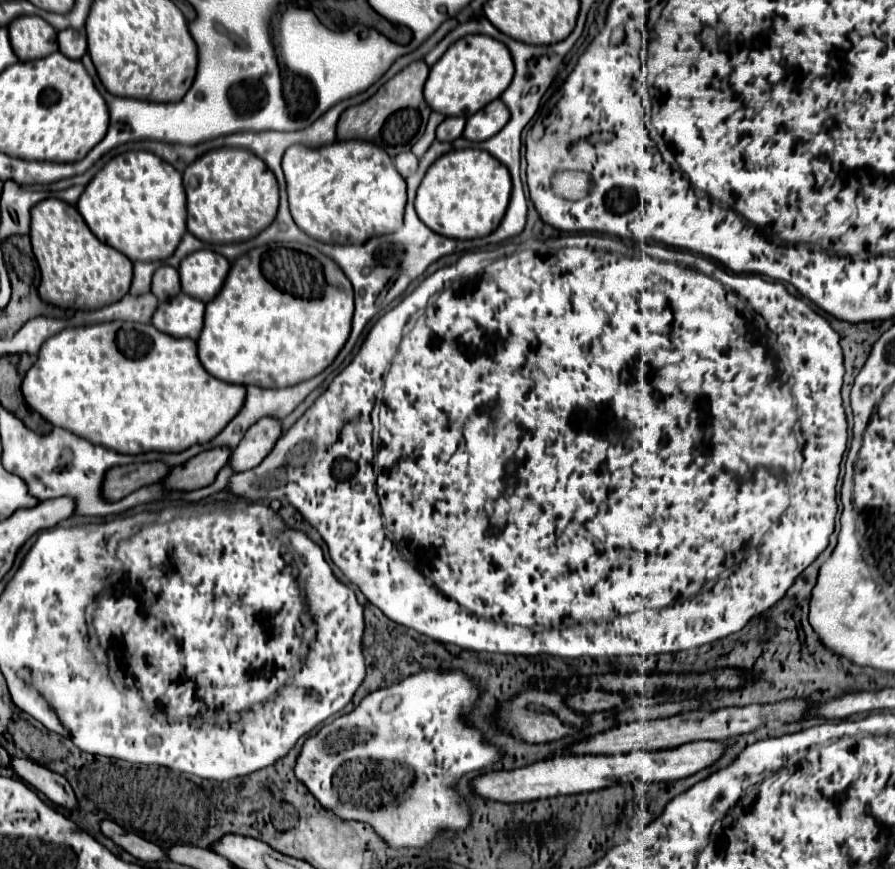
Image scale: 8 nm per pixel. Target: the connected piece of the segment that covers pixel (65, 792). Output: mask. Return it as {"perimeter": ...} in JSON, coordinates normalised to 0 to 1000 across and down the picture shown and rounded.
{"perimeter":[[[12,872],[12,881],[30,902],[35,902],[44,911],[48,911],[57,923],[61,923],[75,932],[86,930],[84,911],[68,891],[57,888],[55,884],[50,884],[48,879],[41,879],[37,875]]]}

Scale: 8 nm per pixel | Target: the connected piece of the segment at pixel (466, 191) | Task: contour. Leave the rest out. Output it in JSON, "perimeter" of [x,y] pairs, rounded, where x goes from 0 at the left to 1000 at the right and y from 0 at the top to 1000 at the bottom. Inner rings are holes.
{"perimeter":[[[504,173],[488,182],[477,196],[464,226],[464,244],[475,260],[482,260],[488,269],[511,276],[528,276],[549,269],[569,235],[571,203],[569,196],[549,182],[542,173]]]}

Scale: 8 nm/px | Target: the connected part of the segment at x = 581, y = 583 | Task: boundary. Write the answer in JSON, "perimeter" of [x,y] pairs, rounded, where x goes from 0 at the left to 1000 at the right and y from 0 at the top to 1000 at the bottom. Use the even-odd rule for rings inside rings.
{"perimeter":[[[644,268],[644,269],[637,269],[637,270],[635,270],[635,272],[628,272],[628,273],[621,273],[621,274],[615,274],[615,275],[611,275],[611,276],[600,276],[600,275],[594,275],[594,276],[590,276],[590,277],[588,277],[588,278],[584,278],[584,280],[581,280],[581,281],[574,281],[574,280],[573,280],[573,278],[564,278],[564,280],[562,280],[562,281],[559,281],[559,282],[556,282],[556,283],[554,283],[554,284],[551,284],[551,285],[549,285],[549,287],[543,287],[543,288],[535,288],[535,289],[531,289],[531,290],[521,290],[521,291],[518,291],[518,292],[517,292],[517,295],[515,295],[515,297],[513,297],[513,301],[511,301],[511,304],[506,304],[506,306],[497,306],[497,308],[493,308],[493,311],[488,311],[488,313],[486,313],[486,315],[482,315],[482,318],[479,318],[479,320],[475,320],[475,322],[473,322],[473,325],[470,325],[470,327],[468,327],[468,329],[466,329],[466,331],[464,331],[464,334],[461,334],[461,336],[459,336],[459,338],[457,338],[457,341],[453,341],[453,343],[450,343],[450,345],[448,345],[448,348],[446,348],[446,350],[444,350],[444,352],[441,352],[441,354],[437,354],[437,357],[435,357],[435,359],[432,359],[432,361],[428,361],[428,364],[426,364],[426,366],[423,366],[423,368],[421,368],[421,371],[419,371],[419,375],[417,375],[417,377],[415,377],[415,382],[412,382],[412,384],[410,384],[410,389],[408,389],[408,394],[406,394],[406,396],[403,396],[403,400],[401,400],[401,405],[399,405],[399,410],[397,410],[397,412],[394,412],[394,414],[392,414],[392,419],[390,419],[390,421],[388,421],[388,423],[385,423],[385,426],[383,426],[383,428],[379,428],[379,430],[377,430],[377,433],[374,433],[374,435],[372,435],[372,440],[370,440],[370,442],[368,442],[368,446],[365,446],[365,449],[363,449],[363,451],[361,451],[361,453],[359,453],[359,456],[356,456],[356,458],[354,458],[354,460],[352,460],[352,465],[350,465],[350,467],[347,467],[347,470],[345,470],[345,472],[343,472],[343,474],[341,474],[341,476],[339,476],[339,479],[336,479],[336,481],[334,481],[334,483],[332,483],[332,486],[330,486],[330,488],[327,488],[327,490],[325,490],[325,493],[323,493],[323,495],[321,495],[321,497],[318,497],[318,499],[316,499],[316,502],[314,502],[314,504],[312,504],[312,506],[309,506],[309,511],[307,511],[307,516],[305,516],[305,518],[303,518],[303,522],[301,522],[301,525],[298,525],[298,527],[296,527],[296,532],[294,532],[294,534],[292,534],[292,536],[287,536],[287,539],[280,539],[280,541],[274,541],[274,543],[267,543],[267,545],[263,545],[263,548],[260,548],[260,550],[258,550],[258,557],[256,557],[256,562],[258,562],[258,564],[260,564],[260,566],[263,566],[263,568],[267,568],[267,571],[276,571],[276,573],[278,573],[278,575],[289,575],[289,573],[318,573],[318,575],[323,575],[323,580],[327,580],[327,582],[330,582],[330,585],[332,585],[332,587],[334,587],[334,589],[336,589],[336,591],[339,591],[339,596],[341,596],[341,598],[343,598],[343,601],[345,601],[345,603],[347,603],[347,605],[350,605],[350,608],[354,608],[354,612],[356,612],[356,614],[359,614],[359,619],[361,619],[361,621],[363,621],[363,624],[365,624],[365,628],[368,628],[368,640],[370,640],[370,644],[372,644],[372,647],[374,647],[374,649],[377,649],[377,651],[379,651],[379,654],[381,654],[381,656],[383,656],[383,661],[385,661],[385,663],[388,663],[388,665],[390,665],[390,667],[392,667],[392,670],[394,670],[394,672],[397,672],[397,674],[401,674],[401,677],[403,677],[403,681],[406,681],[406,684],[408,684],[408,686],[410,686],[410,690],[412,690],[412,693],[415,693],[415,695],[419,695],[419,697],[421,697],[421,700],[423,700],[423,702],[426,702],[426,704],[428,704],[428,707],[430,707],[430,709],[432,709],[432,711],[437,711],[437,713],[439,713],[439,716],[446,716],[446,718],[450,718],[450,720],[455,720],[455,723],[461,723],[461,725],[466,725],[466,727],[468,727],[468,730],[475,730],[475,732],[479,732],[479,734],[484,734],[484,736],[488,736],[488,739],[497,739],[497,741],[511,741],[511,743],[515,743],[515,746],[522,746],[522,748],[531,748],[531,750],[562,750],[562,753],[587,753],[587,755],[600,755],[600,753],[616,753],[616,755],[627,755],[627,757],[649,757],[649,755],[660,755],[660,757],[674,757],[674,755],[727,755],[727,753],[750,753],[750,750],[761,750],[761,748],[772,748],[772,746],[781,746],[781,743],[788,743],[788,741],[794,741],[794,739],[801,739],[801,736],[803,736],[803,734],[812,734],[812,730],[821,730],[821,727],[826,727],[826,725],[828,725],[828,723],[830,723],[830,720],[832,720],[832,718],[835,718],[835,716],[837,716],[837,713],[839,713],[839,711],[841,711],[841,709],[846,709],[846,707],[850,707],[850,704],[855,704],[855,702],[859,702],[859,700],[861,700],[861,697],[864,697],[864,695],[866,695],[866,693],[870,693],[870,690],[873,690],[873,688],[875,688],[875,686],[877,686],[877,681],[879,681],[879,679],[882,679],[882,677],[884,677],[884,674],[886,674],[886,670],[888,670],[888,665],[891,665],[891,663],[893,663],[893,661],[895,661],[895,658],[897,658],[897,656],[899,656],[899,654],[902,654],[902,651],[904,651],[904,649],[906,649],[906,647],[908,647],[908,644],[911,644],[911,642],[913,642],[913,640],[915,640],[915,638],[917,638],[917,635],[920,635],[920,633],[922,633],[922,631],[924,631],[924,626],[926,626],[926,617],[928,617],[928,612],[931,612],[931,596],[933,596],[933,589],[935,589],[935,580],[933,580],[933,557],[935,557],[935,550],[937,550],[937,534],[940,534],[940,525],[942,525],[942,520],[944,520],[944,511],[946,511],[946,481],[944,481],[944,472],[942,472],[942,460],[940,460],[940,440],[942,440],[942,430],[944,430],[944,421],[942,421],[942,403],[940,403],[940,398],[937,398],[937,384],[935,384],[935,382],[933,382],[933,380],[931,380],[931,377],[928,377],[928,375],[926,375],[926,371],[924,371],[924,368],[922,368],[922,366],[920,366],[920,364],[917,364],[917,361],[913,361],[913,359],[911,359],[911,357],[908,357],[908,354],[906,354],[906,352],[904,352],[904,350],[902,350],[902,348],[899,348],[899,345],[895,345],[895,343],[891,343],[891,341],[886,341],[886,338],[882,338],[882,336],[879,336],[879,334],[877,334],[877,329],[875,329],[875,327],[870,327],[870,325],[855,325],[855,322],[853,322],[853,320],[848,320],[848,318],[828,318],[828,315],[815,315],[815,313],[810,313],[810,311],[808,311],[808,308],[803,308],[803,306],[801,306],[801,304],[797,304],[797,301],[792,301],[792,299],[790,299],[790,297],[785,297],[785,295],[777,295],[777,292],[770,292],[770,290],[759,290],[759,288],[756,288],[756,287],[747,287],[747,285],[746,285],[746,284],[745,284],[745,283],[744,283],[744,284],[743,284],[743,283],[741,283],[741,282],[739,282],[739,281],[736,281],[736,280],[735,280],[735,281],[728,281],[728,283],[721,283],[721,285],[718,285],[718,283],[716,283],[716,285],[714,285],[714,287],[713,287],[713,285],[712,285],[712,284],[711,284],[711,285],[708,285],[708,284],[707,284],[707,283],[705,283],[705,288],[703,288],[703,290],[687,290],[687,288],[680,288],[680,285],[683,285],[683,278],[685,278],[685,276],[692,276],[692,278],[695,278],[695,276],[694,276],[694,275],[691,275],[691,274],[688,274],[688,273],[683,273],[683,272],[682,272],[682,278],[680,278],[680,283],[679,283],[679,281],[677,281],[677,278],[676,278],[676,277],[677,277],[677,276],[670,276],[670,275],[676,275],[676,274],[672,274],[672,272],[670,272],[670,270],[668,270],[668,269],[664,269],[664,268]],[[828,343],[835,343],[835,348],[837,348],[837,350],[839,350],[839,354],[841,354],[841,357],[844,357],[844,359],[846,359],[846,361],[850,361],[850,364],[853,364],[853,366],[855,366],[855,371],[857,371],[857,375],[859,375],[859,380],[861,380],[861,382],[866,382],[866,387],[868,387],[868,394],[870,394],[870,398],[875,398],[875,403],[877,403],[877,407],[879,407],[879,412],[882,412],[882,419],[884,419],[884,423],[886,423],[886,428],[884,428],[884,435],[882,435],[882,433],[879,433],[879,428],[877,428],[877,426],[873,426],[873,421],[870,421],[870,412],[868,412],[868,407],[866,407],[866,405],[861,405],[861,403],[859,403],[859,400],[857,400],[857,394],[855,394],[855,391],[850,391],[850,389],[848,389],[848,387],[846,387],[846,384],[841,384],[841,380],[844,380],[844,373],[841,373],[841,371],[844,371],[844,366],[841,366],[841,364],[832,364],[832,359],[830,359],[830,352],[828,352]],[[888,470],[891,470],[891,476],[893,476],[893,483],[895,483],[895,490],[897,490],[897,493],[895,493],[895,495],[897,495],[897,504],[899,504],[899,516],[897,516],[897,527],[899,527],[899,529],[897,529],[897,536],[895,536],[895,541],[893,541],[893,545],[891,545],[891,548],[888,548],[888,552],[886,552],[886,559],[884,559],[884,562],[882,562],[882,564],[877,564],[877,566],[875,566],[875,564],[870,564],[870,555],[866,555],[866,564],[859,564],[859,557],[857,557],[857,555],[853,555],[853,550],[861,550],[861,541],[866,541],[866,536],[873,536],[873,534],[866,534],[866,529],[868,529],[868,522],[870,522],[870,518],[873,518],[873,516],[875,516],[875,509],[877,509],[877,504],[882,504],[882,502],[884,502],[884,497],[886,497],[886,490],[888,490],[888,486],[891,486],[891,476],[888,476]],[[417,474],[418,474],[418,475],[419,475],[419,474],[422,474],[422,479],[421,479],[421,481],[415,481],[415,476],[416,476],[416,475],[417,475]],[[459,532],[461,532],[461,568],[459,568]],[[426,605],[428,605],[428,610],[432,610],[432,614],[435,614],[435,617],[426,617]]]}

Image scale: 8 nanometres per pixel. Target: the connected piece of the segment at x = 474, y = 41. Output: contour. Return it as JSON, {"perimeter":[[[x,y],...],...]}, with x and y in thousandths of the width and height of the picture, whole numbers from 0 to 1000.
{"perimeter":[[[526,39],[502,53],[502,58],[482,78],[482,85],[475,94],[475,113],[486,129],[524,136],[544,122],[544,117],[562,108],[562,104],[571,97],[573,83],[575,76],[564,51],[549,41]]]}

